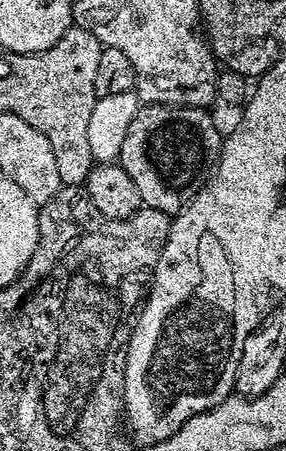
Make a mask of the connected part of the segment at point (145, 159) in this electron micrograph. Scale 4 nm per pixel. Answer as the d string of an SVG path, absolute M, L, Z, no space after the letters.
M144 104L134 114L134 122L130 122L130 130L126 130L126 139L122 141L119 164L134 186L138 186L138 194L143 207L162 210L175 214L183 210L208 183L215 167L220 162L222 147L222 131L211 116L211 111L202 108L178 108L174 104Z

